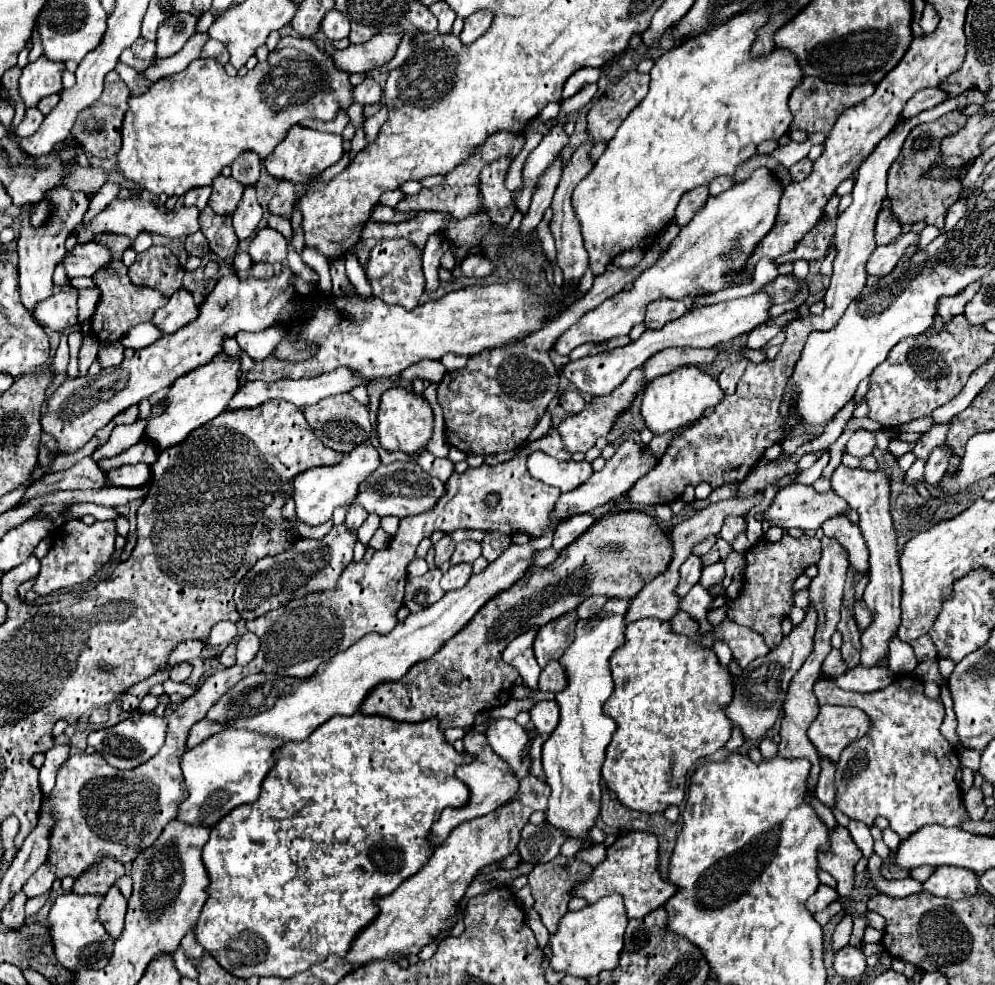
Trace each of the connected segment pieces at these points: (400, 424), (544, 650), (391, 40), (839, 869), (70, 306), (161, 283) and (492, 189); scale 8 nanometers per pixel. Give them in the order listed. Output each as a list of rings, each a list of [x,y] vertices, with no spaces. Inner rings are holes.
[[[403,387],[387,389],[381,397],[377,413],[377,433],[381,447],[387,451],[405,451],[405,453],[423,451],[433,433],[433,411],[429,403],[423,399],[423,395],[417,395]]]
[[[577,613],[575,615],[563,615],[559,619],[549,621],[547,625],[543,625],[537,631],[535,643],[533,643],[533,651],[535,651],[535,659],[541,667],[545,667],[551,659],[559,659],[567,647],[573,643],[573,621],[577,623]]]
[[[379,33],[377,37],[371,37],[365,43],[349,45],[345,51],[333,53],[335,65],[345,69],[347,73],[367,73],[375,67],[383,67],[397,53],[401,37],[403,37],[401,33],[395,35]]]
[[[837,827],[831,831],[831,849],[819,857],[819,869],[833,875],[837,881],[839,897],[849,897],[855,883],[855,863],[861,859],[861,851],[853,845],[849,831],[845,827]]]
[[[77,289],[59,291],[37,305],[37,319],[51,331],[69,331],[77,325]]]
[[[153,245],[149,251],[137,255],[135,263],[129,267],[129,277],[133,285],[151,287],[165,297],[171,297],[183,287],[185,271],[169,247]]]
[[[501,157],[482,169],[479,181],[483,194],[484,207],[493,223],[507,225],[517,211],[515,203],[509,199],[509,191],[505,187],[505,177],[511,165],[511,157]]]

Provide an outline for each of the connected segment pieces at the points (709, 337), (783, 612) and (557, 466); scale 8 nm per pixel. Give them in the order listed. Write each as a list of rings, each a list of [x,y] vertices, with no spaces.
[[[759,291],[759,293],[749,295],[749,297],[709,305],[709,307],[695,307],[689,313],[685,313],[685,317],[679,317],[677,321],[671,321],[669,325],[665,325],[661,329],[655,329],[655,331],[647,329],[641,335],[641,339],[633,341],[627,347],[617,347],[617,349],[603,353],[603,355],[583,357],[583,359],[571,361],[569,365],[563,367],[563,375],[583,393],[591,393],[595,397],[609,395],[627,379],[627,375],[633,369],[641,367],[655,353],[669,349],[669,347],[715,347],[715,345],[731,341],[739,335],[747,335],[749,331],[753,331],[759,325],[769,321],[771,307],[773,307],[773,299],[765,291]]]
[[[785,533],[777,543],[762,539],[747,551],[745,559],[747,569],[743,577],[743,591],[737,599],[733,599],[727,617],[731,617],[737,625],[751,627],[759,635],[763,635],[769,649],[775,649],[783,639],[781,621],[789,617],[793,607],[793,583],[801,573],[805,573],[809,565],[819,563],[821,541],[817,537],[795,539]]]
[[[535,451],[529,455],[529,473],[535,479],[561,489],[561,493],[567,493],[583,485],[591,477],[593,469],[589,461],[557,461],[541,451]]]

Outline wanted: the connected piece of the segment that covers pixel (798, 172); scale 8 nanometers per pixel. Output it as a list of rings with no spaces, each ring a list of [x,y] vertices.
[[[800,160],[794,166],[789,168],[789,173],[794,182],[800,182],[803,179],[807,178],[812,171],[813,164],[807,162],[807,160]]]

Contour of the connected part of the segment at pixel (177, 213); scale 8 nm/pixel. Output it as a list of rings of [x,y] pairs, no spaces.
[[[127,197],[127,199],[113,199],[99,215],[91,219],[89,225],[79,223],[73,233],[77,235],[77,243],[87,243],[95,239],[101,233],[111,235],[127,235],[129,239],[135,239],[139,233],[157,233],[165,237],[187,237],[191,233],[199,231],[199,209],[193,207],[181,207],[173,211],[161,211],[151,197]]]

